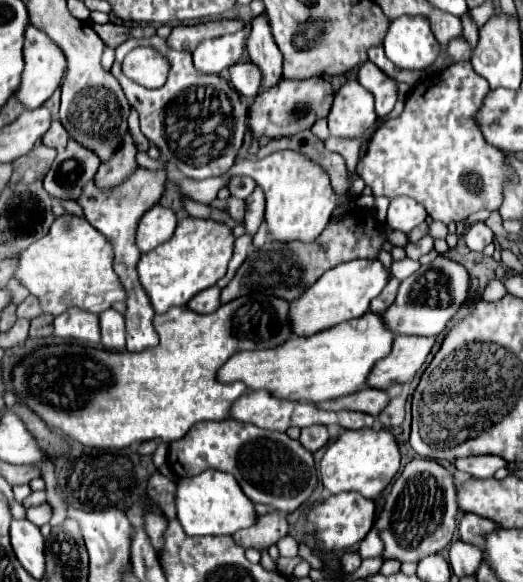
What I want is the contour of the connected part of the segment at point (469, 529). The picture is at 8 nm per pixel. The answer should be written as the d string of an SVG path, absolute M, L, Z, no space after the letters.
M464 514L460 524L458 524L458 534L460 534L462 542L480 546L478 536L488 534L488 530L494 530L494 528L496 528L496 524L492 520L486 520L486 518L480 518L480 516L474 516L474 514Z

